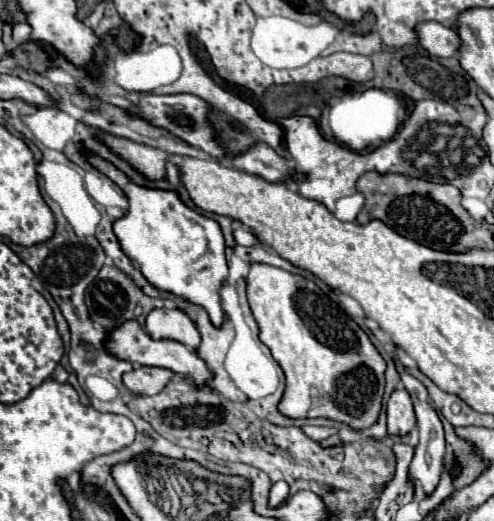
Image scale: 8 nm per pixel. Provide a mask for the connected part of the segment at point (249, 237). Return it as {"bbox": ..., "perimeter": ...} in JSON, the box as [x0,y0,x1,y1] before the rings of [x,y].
{"bbox":[232,221,258,245],"perimeter":[[[237,221],[232,223],[232,235],[234,235],[234,241],[238,245],[256,245],[258,243],[248,228]]]}

